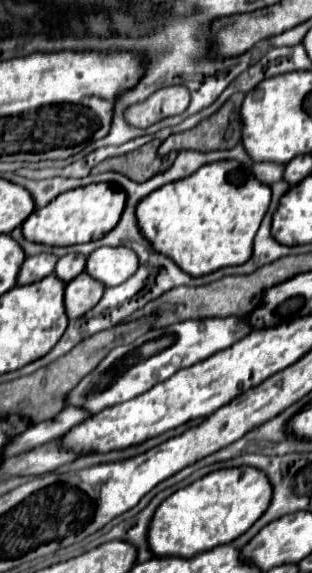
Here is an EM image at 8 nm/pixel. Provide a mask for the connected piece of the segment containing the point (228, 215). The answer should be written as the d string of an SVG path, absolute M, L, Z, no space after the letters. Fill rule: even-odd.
M237 160L211 162L195 174L171 182L137 206L143 236L153 248L169 256L189 276L205 276L223 266L245 264L251 258L255 232L271 204L271 188L251 176L251 168Z

